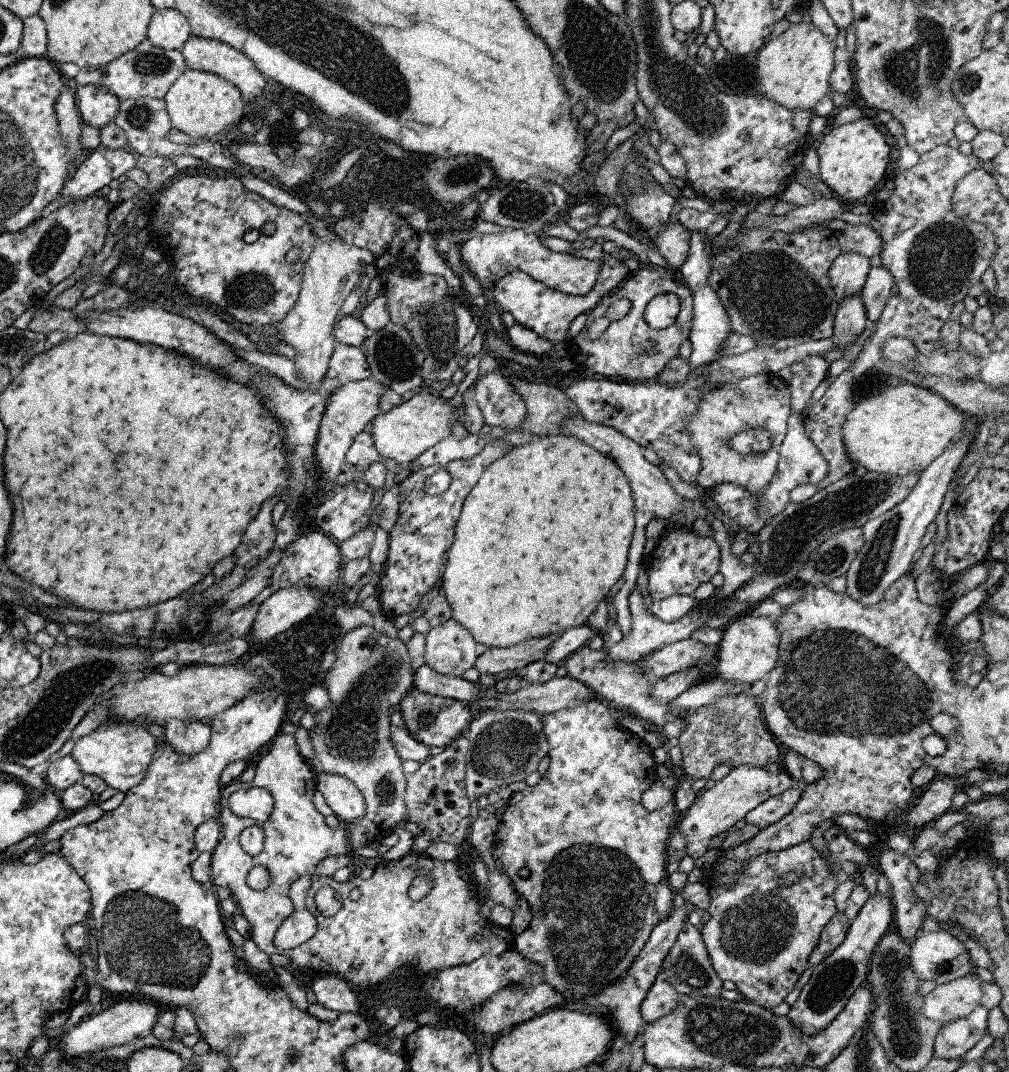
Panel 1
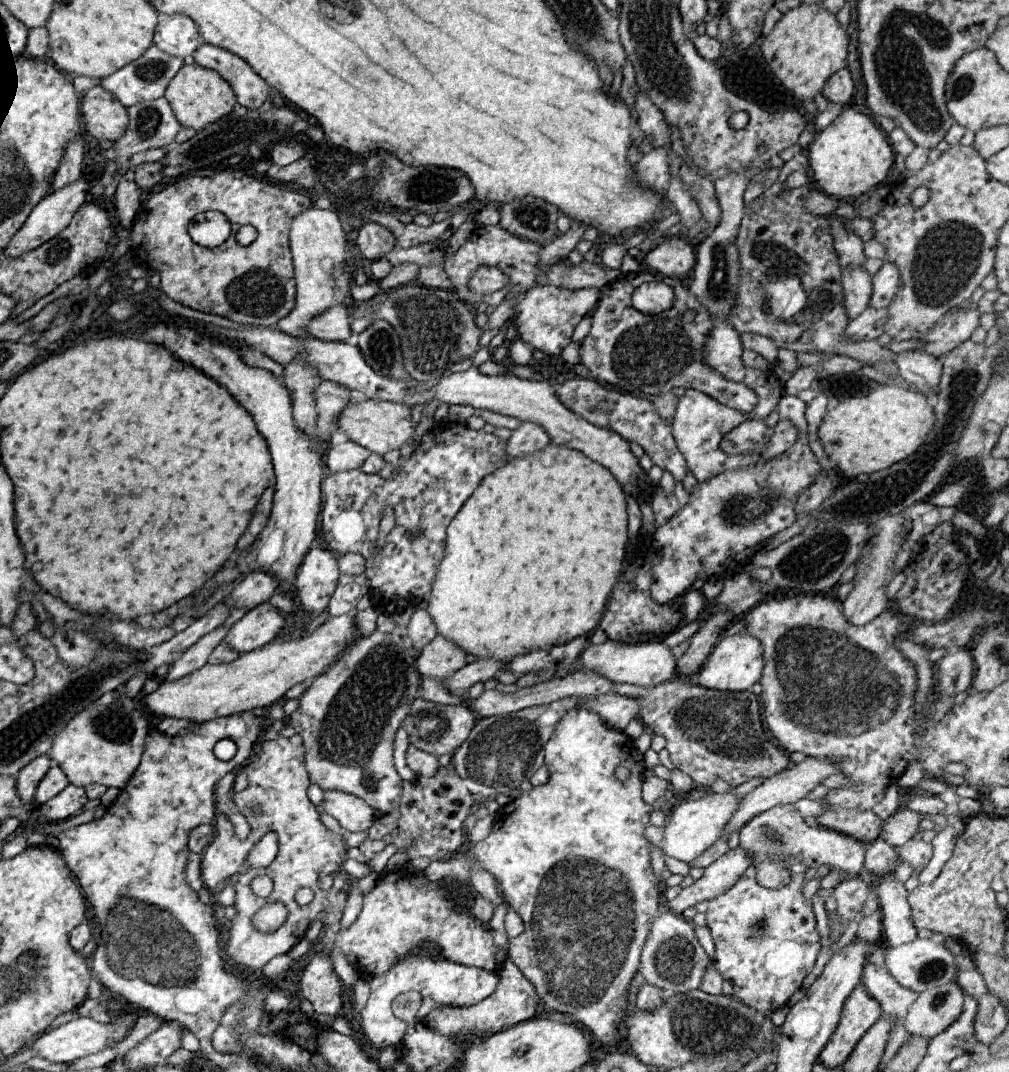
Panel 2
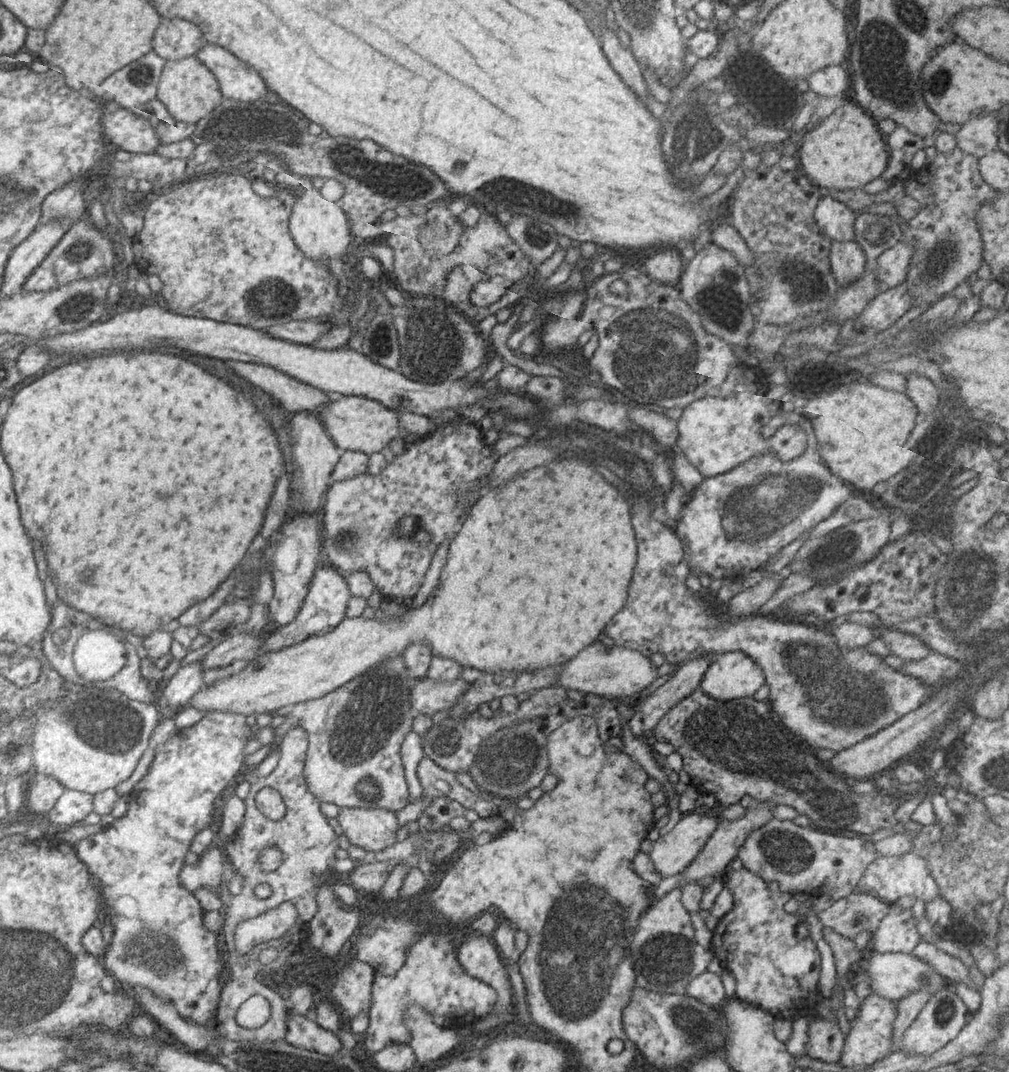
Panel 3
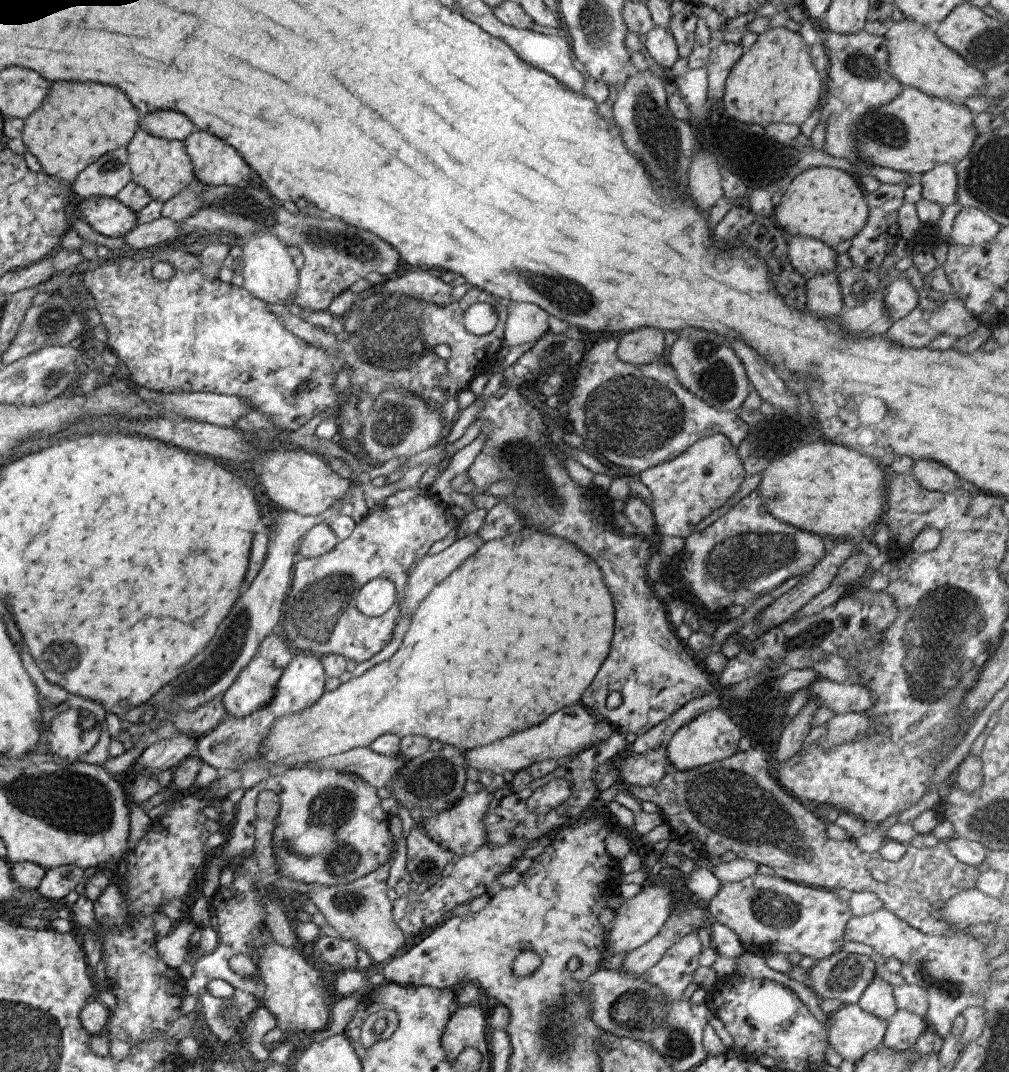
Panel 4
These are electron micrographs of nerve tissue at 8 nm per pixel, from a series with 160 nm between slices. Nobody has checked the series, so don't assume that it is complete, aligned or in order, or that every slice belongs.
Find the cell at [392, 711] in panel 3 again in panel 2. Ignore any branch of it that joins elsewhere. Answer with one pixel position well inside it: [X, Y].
[349, 717]

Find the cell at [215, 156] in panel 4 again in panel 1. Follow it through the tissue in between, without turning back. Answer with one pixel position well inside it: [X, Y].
[202, 54]

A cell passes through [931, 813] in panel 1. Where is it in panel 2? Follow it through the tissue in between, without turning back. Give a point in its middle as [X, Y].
[897, 831]

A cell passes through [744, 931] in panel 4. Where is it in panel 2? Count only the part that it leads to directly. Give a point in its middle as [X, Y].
[775, 838]

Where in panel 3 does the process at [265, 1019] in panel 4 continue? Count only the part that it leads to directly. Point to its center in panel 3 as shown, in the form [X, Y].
[306, 1035]

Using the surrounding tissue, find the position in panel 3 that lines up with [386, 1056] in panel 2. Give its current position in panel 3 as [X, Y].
[395, 1060]

